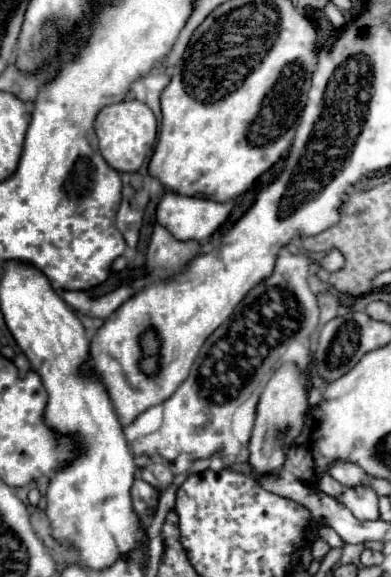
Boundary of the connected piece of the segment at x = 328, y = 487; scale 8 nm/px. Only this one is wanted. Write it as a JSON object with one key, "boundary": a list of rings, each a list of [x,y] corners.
{"boundary":[[[327,474],[327,476],[323,476],[323,478],[319,480],[317,488],[319,488],[321,492],[325,492],[325,494],[333,496],[333,498],[339,498],[339,496],[343,494],[343,486],[339,486],[339,482],[335,482],[329,474]]]}

